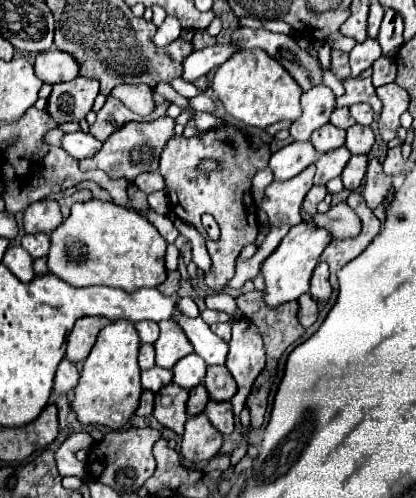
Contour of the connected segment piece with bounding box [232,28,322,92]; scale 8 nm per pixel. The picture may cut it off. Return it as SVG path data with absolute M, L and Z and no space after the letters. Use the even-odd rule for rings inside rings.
M238 28L232 34L232 42L242 50L262 48L290 72L304 92L322 84L322 68L318 66L318 58L302 50L292 36L274 34L270 30Z

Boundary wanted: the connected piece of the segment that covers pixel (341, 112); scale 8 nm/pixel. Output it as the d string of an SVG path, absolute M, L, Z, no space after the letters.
M336 108L336 110L332 112L332 116L330 116L330 124L334 124L336 128L342 128L342 130L346 130L346 128L354 126L356 122L354 122L354 118L350 116L348 108Z

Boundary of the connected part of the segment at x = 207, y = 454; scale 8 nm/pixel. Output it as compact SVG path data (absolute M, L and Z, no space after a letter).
M204 414L186 420L186 432L182 436L180 452L190 462L208 462L220 452L222 434L210 424Z

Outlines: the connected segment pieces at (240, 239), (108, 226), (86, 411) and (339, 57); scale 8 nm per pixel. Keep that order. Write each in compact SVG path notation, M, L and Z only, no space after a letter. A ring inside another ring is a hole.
M222 124L220 128L214 128L210 132L186 138L183 135L174 135L166 144L160 158L160 174L166 180L166 194L170 200L170 210L184 220L186 224L192 224L196 230L202 230L200 216L212 214L214 220L220 226L220 240L212 242L206 234L206 248L212 260L210 270L204 274L204 284L216 292L228 286L230 278L234 276L234 262L240 254L240 250L256 240L256 206L250 198L250 182L252 176L268 166L270 160L270 148L262 146L260 150L252 150L252 146L236 146L228 142L228 138L246 138L242 132L238 132L234 126ZM202 160L218 160L216 170L210 174L196 174L196 164Z
M92 198L90 202L76 202L72 206L70 216L50 234L52 246L48 252L48 268L54 276L68 282L70 286L116 286L126 292L134 292L138 288L156 288L166 280L166 240L160 232L138 212L128 210L124 206L112 202L100 202Z
M116 320L98 334L92 352L82 366L80 380L74 386L74 396L68 400L70 410L76 412L80 424L98 424L112 430L126 426L128 418L136 412L142 394L138 348L138 334L128 320Z
M332 50L332 72L344 80L346 76L350 76L351 69L349 66L348 53L342 52L342 50Z

